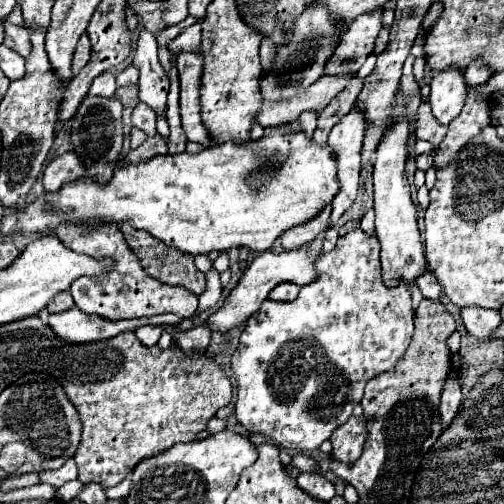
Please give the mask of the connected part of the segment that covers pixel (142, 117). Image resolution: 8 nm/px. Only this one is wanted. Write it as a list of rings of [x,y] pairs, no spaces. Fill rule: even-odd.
[[[137,104],[133,114],[131,114],[133,126],[143,130],[145,134],[155,134],[157,132],[155,130],[155,118],[157,118],[157,114],[149,106],[145,106],[145,104]]]

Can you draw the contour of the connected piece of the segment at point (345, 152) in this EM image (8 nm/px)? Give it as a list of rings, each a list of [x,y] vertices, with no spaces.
[[[351,110],[329,134],[329,146],[333,148],[333,156],[337,162],[337,182],[339,192],[331,200],[333,212],[329,218],[327,230],[347,212],[357,196],[359,172],[361,172],[361,142],[363,142],[363,118],[359,110]]]

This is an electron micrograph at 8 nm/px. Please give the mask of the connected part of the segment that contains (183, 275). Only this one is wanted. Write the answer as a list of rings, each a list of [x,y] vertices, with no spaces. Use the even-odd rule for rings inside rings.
[[[121,226],[119,230],[125,234],[129,248],[137,254],[137,258],[141,260],[141,264],[149,276],[153,276],[165,284],[185,286],[187,290],[191,290],[197,296],[201,296],[205,292],[205,274],[195,268],[191,254],[165,252],[165,248],[163,248],[163,256],[161,256],[161,242],[157,238],[153,238],[149,232],[143,232],[143,236],[139,236],[137,244],[135,244],[133,226]]]

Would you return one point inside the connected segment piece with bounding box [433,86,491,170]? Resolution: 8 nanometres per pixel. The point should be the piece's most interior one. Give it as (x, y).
(474, 117)

